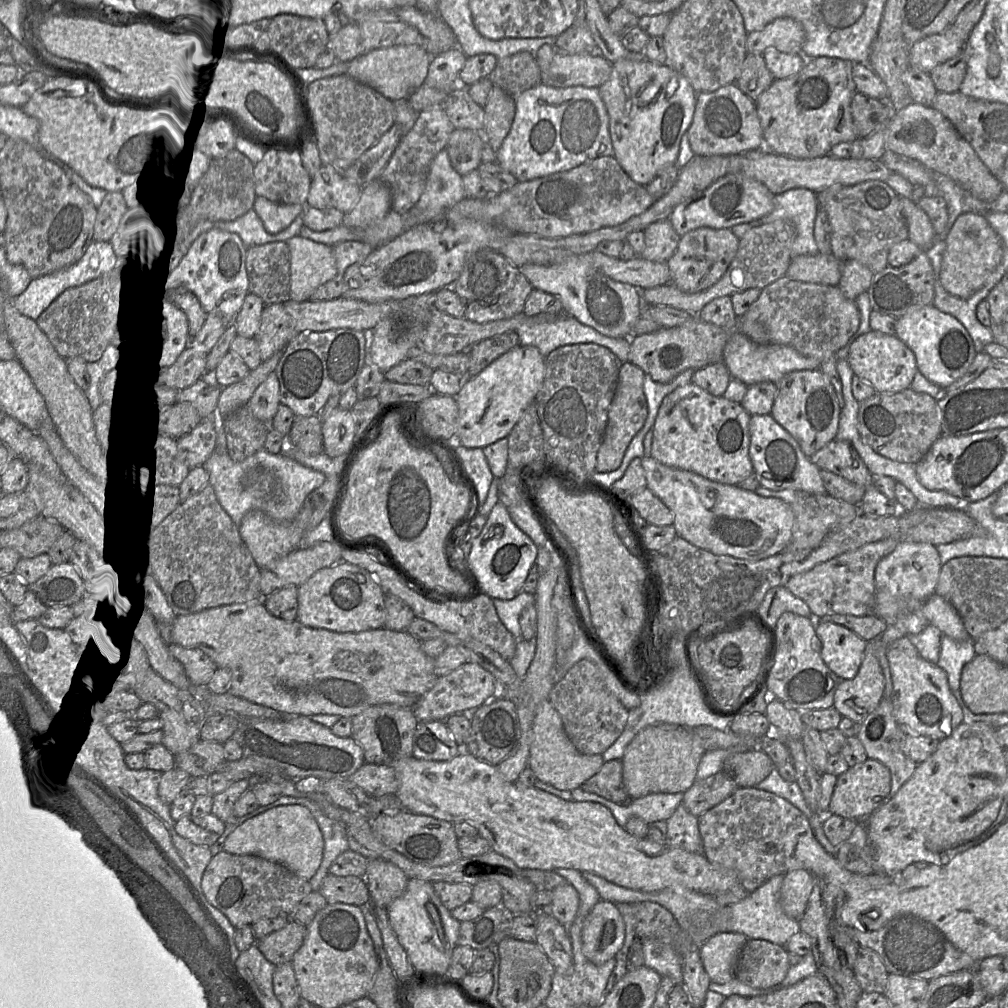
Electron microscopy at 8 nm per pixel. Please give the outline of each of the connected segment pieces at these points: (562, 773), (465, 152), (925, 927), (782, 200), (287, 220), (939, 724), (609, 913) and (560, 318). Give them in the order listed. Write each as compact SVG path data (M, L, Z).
M549 700L537 705L528 759L528 768L533 771L537 780L558 790L572 791L580 788L584 782L599 772L604 763L602 755L582 754L574 747L564 730L559 713Z
M455 129L445 147L454 170L461 176L477 170L482 163L481 150L485 142L483 131Z
M913 913L898 914L876 931L852 930L852 935L859 946L870 948L880 956L889 974L929 981L941 975L974 968L979 963L955 947L936 924Z
M791 189L774 197L774 209L762 218L733 226L732 233L739 239L750 229L777 220L790 220L797 228L797 237L791 248L791 259L800 255L815 256L818 248L814 238L818 212L816 193L806 189Z
M255 196L253 209L265 230L271 234L283 231L301 214L306 205L274 203L262 196Z
M894 646L888 648L887 660L892 681L891 702L897 723L917 735L938 740L950 736L963 722L963 713L949 688L945 671L920 655L910 656Z
M597 902L585 918L582 931L582 952L595 965L613 958L625 940L626 926L616 904Z
M561 313L553 320L533 325L521 325L516 329L520 346L534 346L543 357L564 345L594 343L608 348L619 360L629 361L631 338L612 338L600 334L574 317Z

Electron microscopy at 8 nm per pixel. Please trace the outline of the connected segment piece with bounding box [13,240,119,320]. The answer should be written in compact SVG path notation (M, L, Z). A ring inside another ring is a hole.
M93 240L79 261L56 272L33 278L28 288L21 295L13 298L14 306L24 316L37 320L65 290L99 278L118 265L119 258L110 242Z

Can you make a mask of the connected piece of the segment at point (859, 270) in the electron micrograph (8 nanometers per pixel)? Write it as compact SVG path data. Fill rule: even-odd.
M855 260L843 261L838 287L847 299L855 301L860 294L867 292L873 277L874 273L863 264Z

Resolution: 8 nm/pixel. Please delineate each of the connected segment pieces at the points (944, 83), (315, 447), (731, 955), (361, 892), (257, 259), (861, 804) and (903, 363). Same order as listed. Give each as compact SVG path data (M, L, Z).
M964 52L936 66L931 72L931 79L938 92L959 92L967 71L967 60Z
M319 415L296 417L287 434L287 444L292 444L306 455L323 452L322 420Z
M724 932L702 944L700 959L712 982L725 984L734 978L738 955L747 941L742 933Z
M328 874L323 879L319 892L327 904L345 903L362 907L370 903L367 884L362 877Z
M285 242L247 247L245 268L248 292L260 297L265 305L289 299L290 255Z
M867 758L864 762L849 767L847 771L837 777L829 805L829 813L858 821L866 820L870 814L889 799L890 789L890 770L880 761Z
M869 331L859 336L850 346L847 363L854 375L869 383L877 393L895 394L907 388L918 371L913 351L897 336Z

